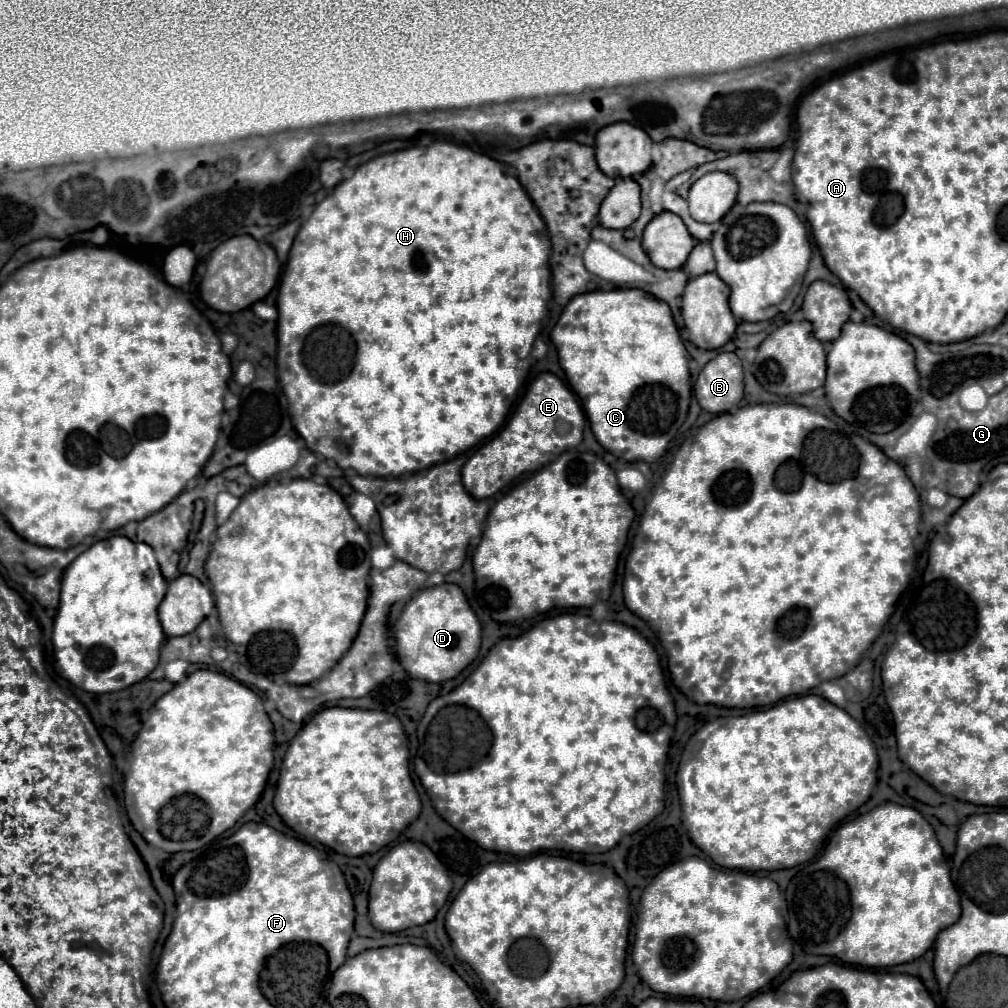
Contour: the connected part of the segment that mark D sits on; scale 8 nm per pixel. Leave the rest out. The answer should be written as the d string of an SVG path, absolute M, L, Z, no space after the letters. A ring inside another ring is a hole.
M443 583L421 589L405 605L395 625L395 655L411 677L423 681L447 681L457 677L479 653L481 625L461 587Z

